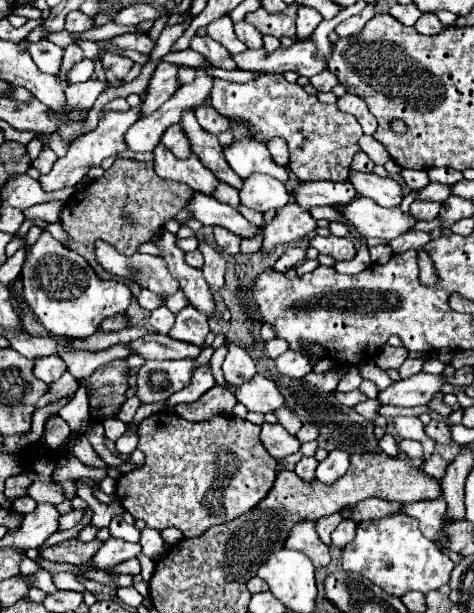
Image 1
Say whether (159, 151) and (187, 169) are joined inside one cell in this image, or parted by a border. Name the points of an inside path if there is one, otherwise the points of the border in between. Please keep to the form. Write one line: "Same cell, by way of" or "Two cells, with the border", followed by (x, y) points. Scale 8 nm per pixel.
Same cell, by way of (169, 170), (179, 170)

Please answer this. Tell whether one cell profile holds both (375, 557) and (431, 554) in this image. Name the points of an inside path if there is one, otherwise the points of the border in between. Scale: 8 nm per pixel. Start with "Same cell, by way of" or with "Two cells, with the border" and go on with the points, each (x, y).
Same cell, by way of (429, 544)

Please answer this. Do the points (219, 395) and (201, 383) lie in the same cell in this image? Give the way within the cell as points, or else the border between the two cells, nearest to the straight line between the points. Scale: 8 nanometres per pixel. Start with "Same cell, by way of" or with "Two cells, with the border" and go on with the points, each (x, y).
Two cells, with the border (172, 410), (178, 404), (192, 403), (199, 400), (215, 384)

